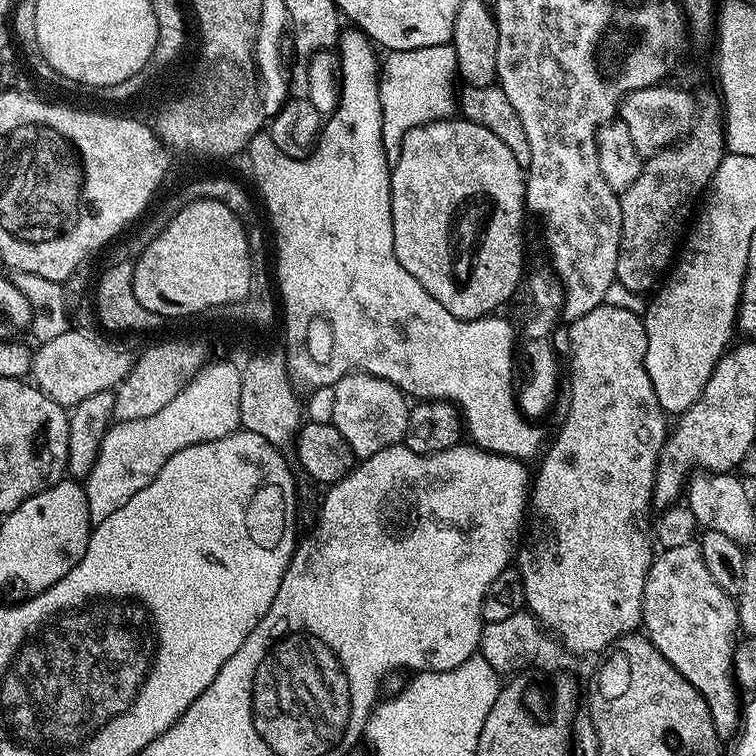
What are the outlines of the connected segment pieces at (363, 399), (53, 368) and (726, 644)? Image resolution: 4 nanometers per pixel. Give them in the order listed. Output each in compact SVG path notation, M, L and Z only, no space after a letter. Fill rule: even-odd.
M352 372L331 387L332 425L346 438L357 461L370 458L370 454L378 454L378 450L386 450L386 446L403 441L410 400L398 386L365 372Z
M69 330L58 334L58 338L43 341L35 349L32 357L31 379L37 388L41 388L54 402L71 406L98 394L102 390L113 390L126 377L134 363L133 353L111 344L103 335L95 336L92 332Z
M699 543L665 548L653 559L642 594L642 614L642 628L648 639L707 700L717 737L721 741L731 741L739 733L742 719L742 700L736 697L738 680L734 675L734 661L738 656L736 632L740 628L740 619L735 599L727 596L722 586L710 578L710 570L706 570L706 562L702 562Z

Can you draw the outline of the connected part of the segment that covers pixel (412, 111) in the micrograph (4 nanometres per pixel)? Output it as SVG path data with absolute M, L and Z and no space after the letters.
M451 43L442 46L422 46L418 50L398 50L397 52L388 52L383 57L380 66L380 101L382 102L382 146L386 150L386 158L390 162L394 162L400 157L400 147L402 146L402 138L406 138L406 134L410 130L414 130L423 124L432 124L436 120L447 120L457 111L458 108L458 73L456 71L456 55L452 49Z

